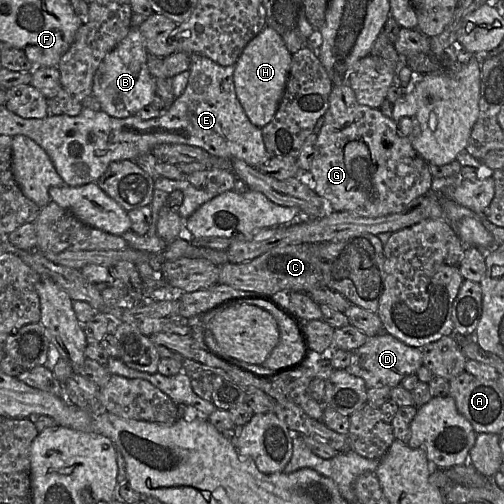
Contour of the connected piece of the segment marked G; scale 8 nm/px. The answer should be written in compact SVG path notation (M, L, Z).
M348 83L333 84L330 98L329 107L324 114L324 124L321 128L317 142L315 145L315 157L311 165L311 174L313 176L309 186L322 198L329 202L329 207L334 212L349 212L361 217L381 217L394 213L399 213L407 208L413 201L430 193L432 187L433 176L431 174L428 163L418 154L413 148L410 140L406 137L399 135L397 123L391 118L382 113L379 108L370 107L358 102L356 95Z

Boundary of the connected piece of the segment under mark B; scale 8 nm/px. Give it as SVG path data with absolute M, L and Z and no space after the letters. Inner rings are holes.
M131 26L126 37L105 56L94 74L92 94L98 99L102 111L111 117L127 118L152 104L155 78L148 70L147 56L148 51L139 28Z

